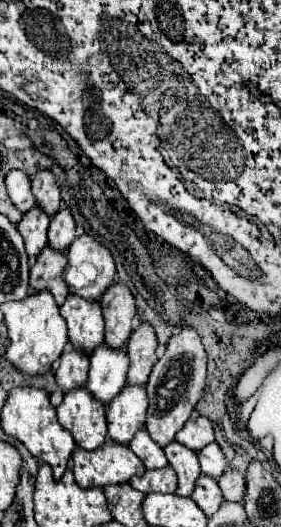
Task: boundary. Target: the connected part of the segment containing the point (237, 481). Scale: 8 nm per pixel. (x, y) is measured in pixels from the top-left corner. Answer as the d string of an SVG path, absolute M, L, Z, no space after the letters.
M228 469L220 477L218 485L220 485L226 501L242 501L242 495L246 495L246 479L232 469Z

